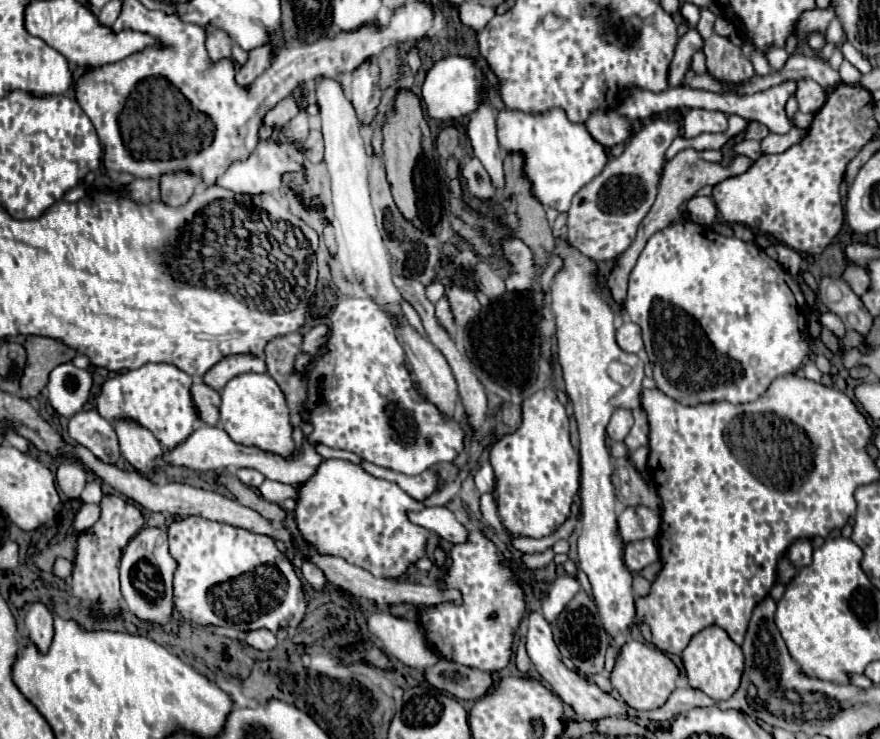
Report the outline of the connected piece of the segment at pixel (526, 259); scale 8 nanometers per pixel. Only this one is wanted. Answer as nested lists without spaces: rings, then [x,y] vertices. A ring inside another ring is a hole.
[[[507,239],[507,241],[503,241],[501,249],[503,249],[505,259],[513,265],[509,277],[505,279],[507,289],[509,291],[533,289],[535,279],[537,279],[537,271],[533,267],[531,249],[525,243],[521,243],[519,239]]]

